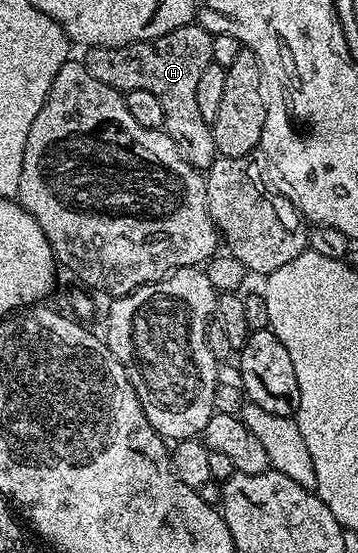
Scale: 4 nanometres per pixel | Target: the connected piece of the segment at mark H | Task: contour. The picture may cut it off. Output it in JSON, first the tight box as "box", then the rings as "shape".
{"box":[84,23,215,171],"shape":[[[184,23],[178,29],[168,31],[151,41],[137,41],[131,45],[121,45],[115,49],[105,49],[96,45],[85,50],[84,64],[87,71],[100,83],[119,91],[149,91],[160,99],[164,107],[166,133],[176,143],[176,147],[188,159],[194,169],[205,171],[214,162],[214,131],[211,122],[200,115],[196,103],[196,86],[204,67],[214,60],[215,34],[197,23]]]}

